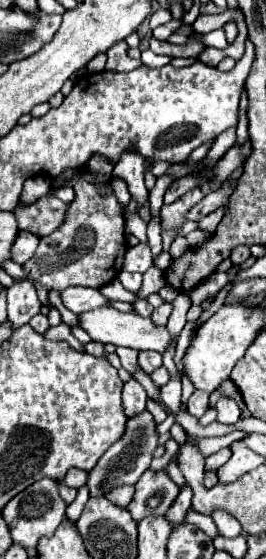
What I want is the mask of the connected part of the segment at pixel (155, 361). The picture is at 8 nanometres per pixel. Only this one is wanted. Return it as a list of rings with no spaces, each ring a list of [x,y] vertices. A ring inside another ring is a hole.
[[[139,351],[138,363],[148,375],[163,364],[161,354],[155,351]]]

